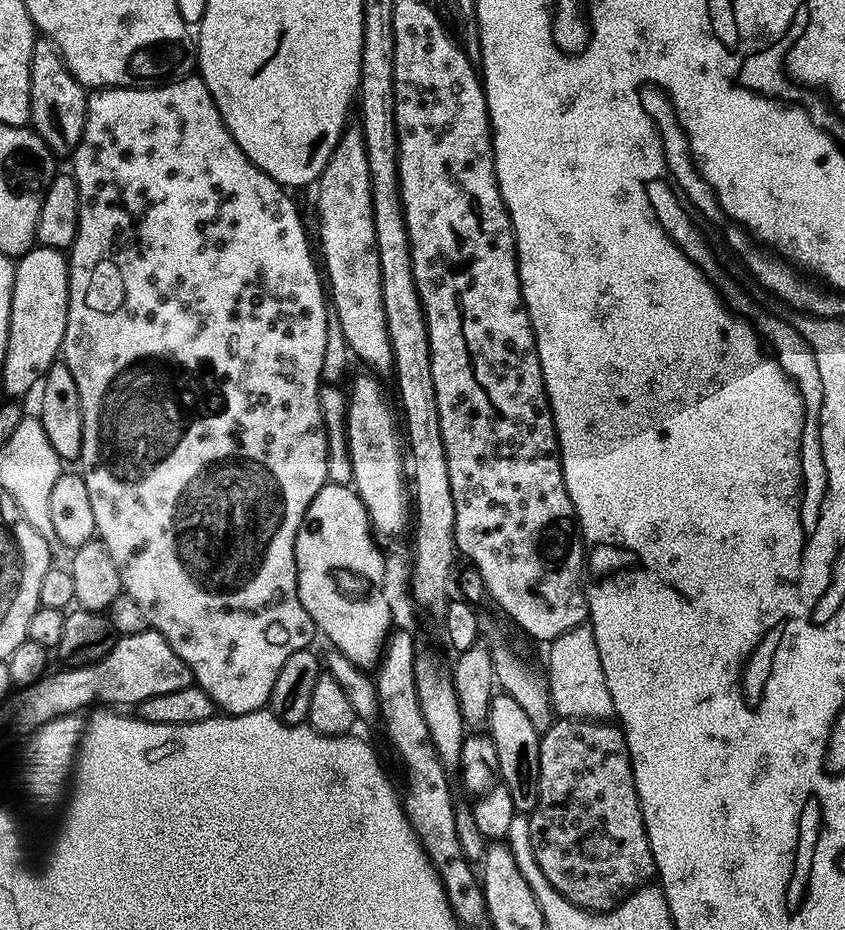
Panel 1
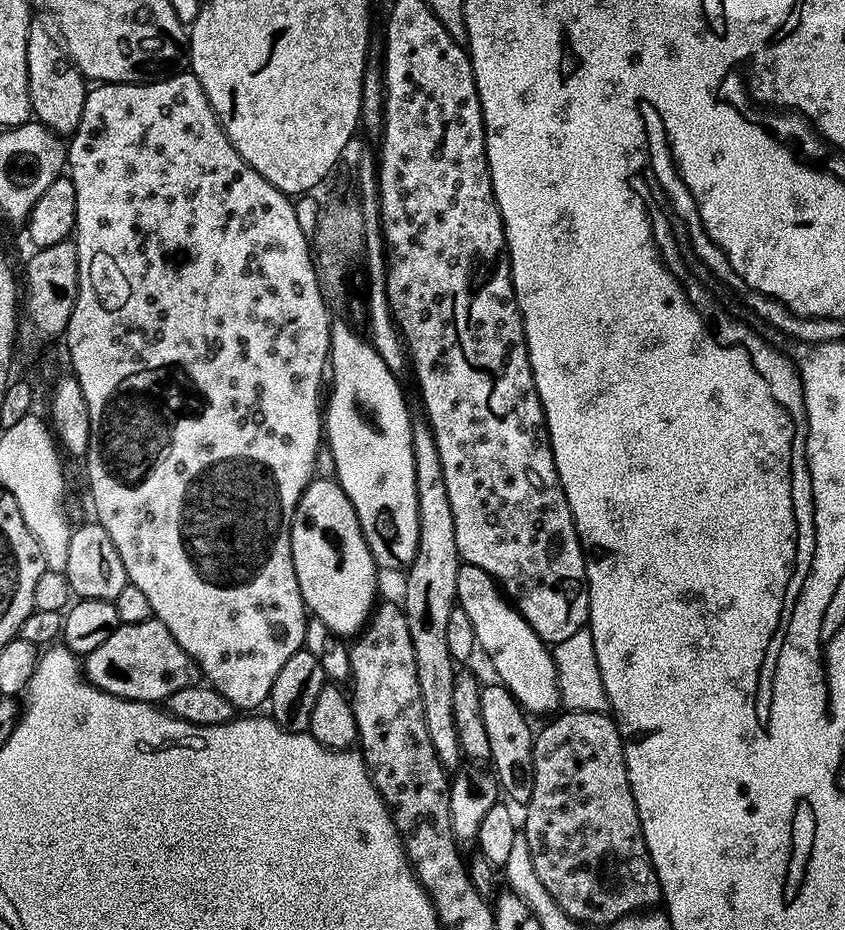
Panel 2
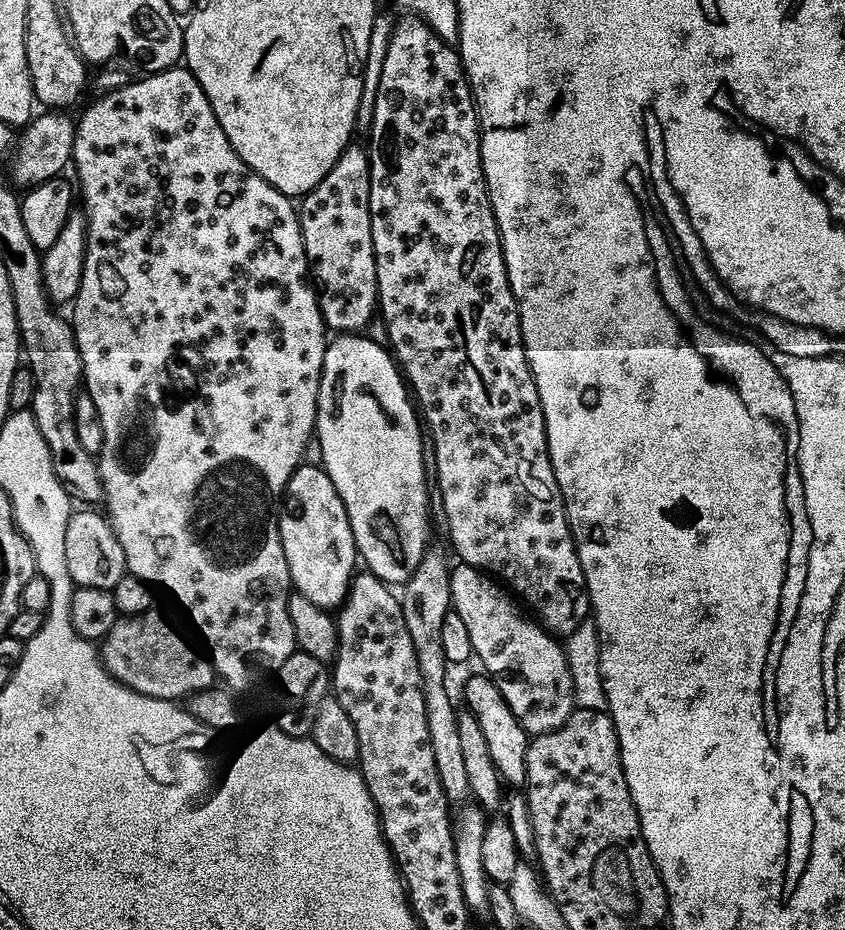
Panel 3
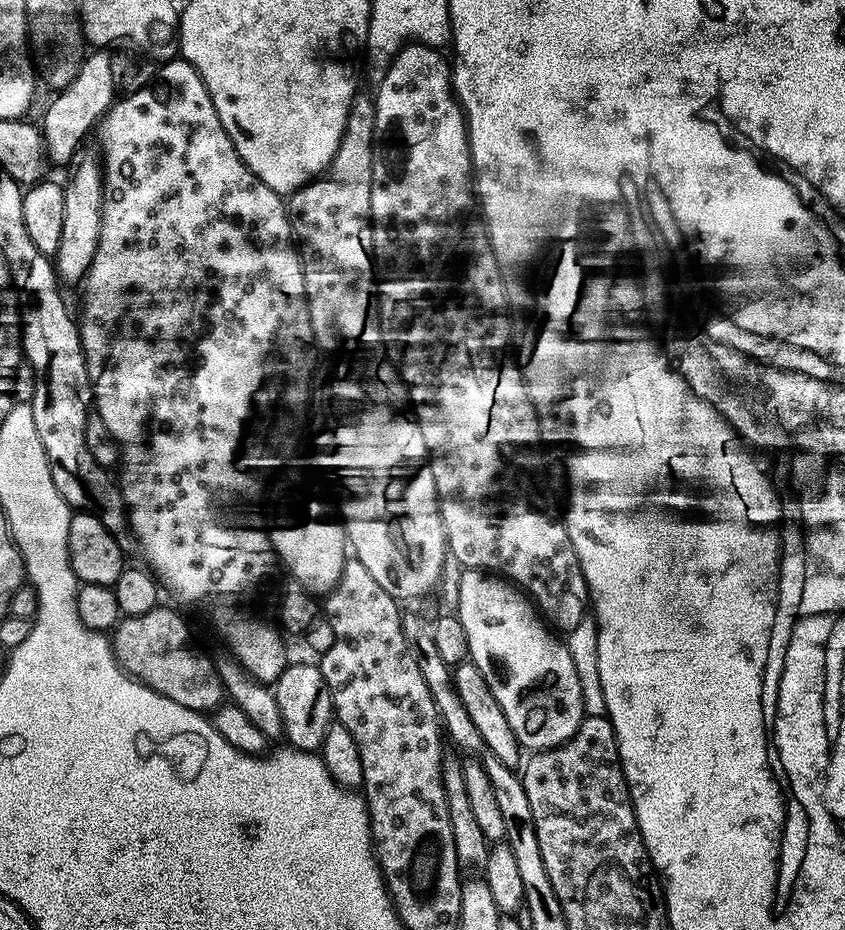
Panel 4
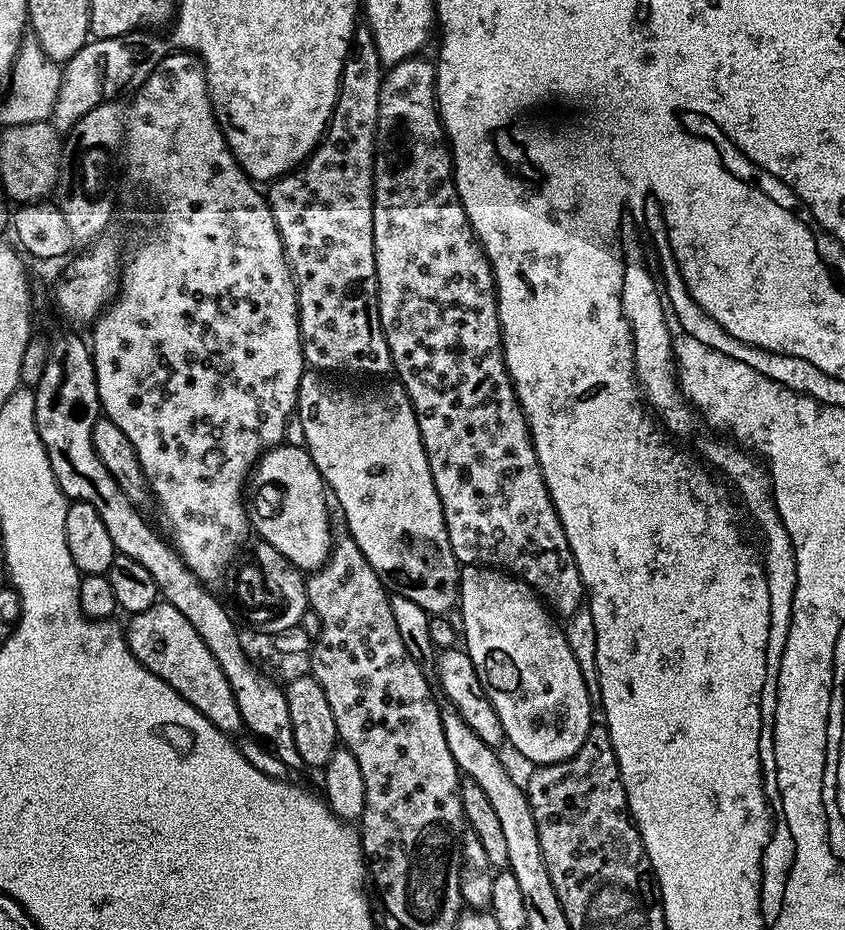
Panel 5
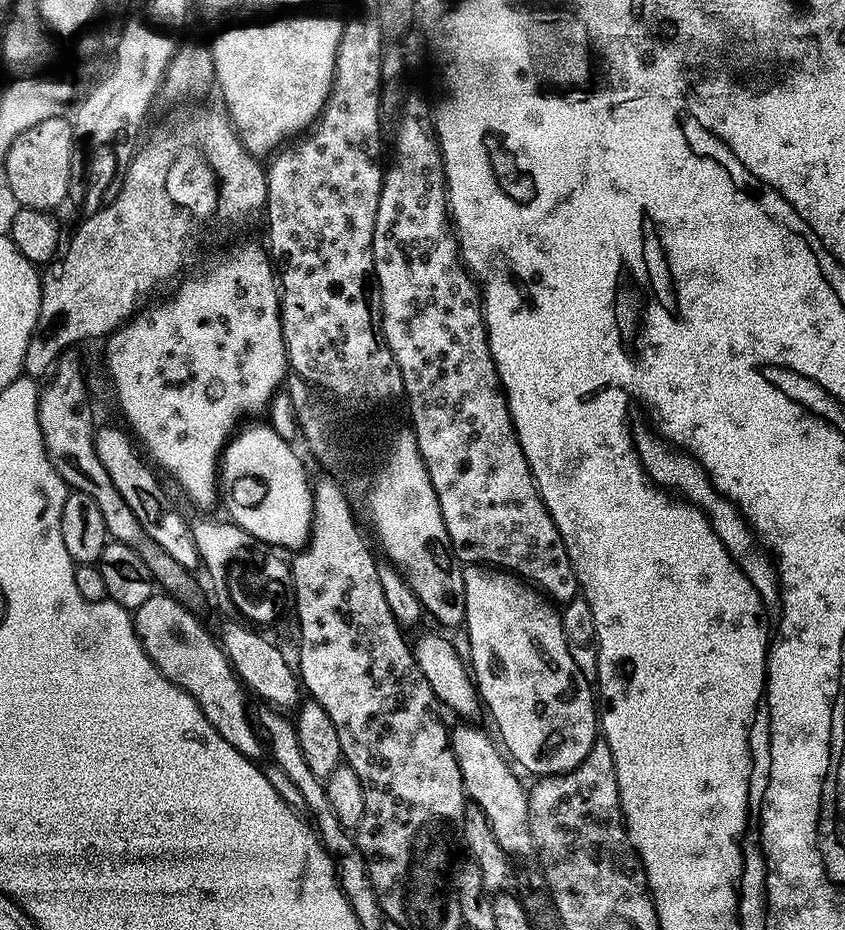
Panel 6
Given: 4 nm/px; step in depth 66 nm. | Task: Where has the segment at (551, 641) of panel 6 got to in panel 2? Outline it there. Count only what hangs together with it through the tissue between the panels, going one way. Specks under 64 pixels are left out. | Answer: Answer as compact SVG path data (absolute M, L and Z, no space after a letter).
M461 563L455 603L470 618L479 651L488 655L496 671L495 679L511 690L512 697L520 703L525 713L533 717L551 717L561 707L561 702L556 663L549 645L534 634L530 622L526 622L519 610L509 603L492 576L478 566Z

